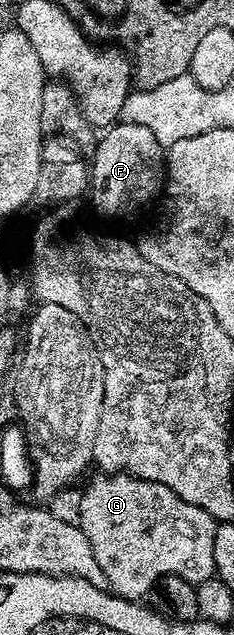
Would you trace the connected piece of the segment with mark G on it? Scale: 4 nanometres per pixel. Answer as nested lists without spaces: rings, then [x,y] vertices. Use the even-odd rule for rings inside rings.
[[[127,472],[119,474],[110,474],[107,476],[99,476],[88,487],[85,488],[84,494],[79,495],[80,513],[78,515],[78,525],[81,532],[86,536],[86,540],[90,540],[90,548],[94,552],[94,560],[98,560],[98,568],[102,568],[104,573],[104,582],[110,587],[111,593],[119,594],[122,598],[130,598],[140,600],[151,591],[156,585],[156,581],[162,576],[182,576],[182,580],[193,584],[204,582],[215,575],[214,568],[214,536],[216,535],[217,521],[211,518],[207,512],[200,506],[190,504],[186,500],[182,500],[170,488],[166,488],[166,484],[158,484],[157,482],[145,482],[142,478],[134,478]]]

